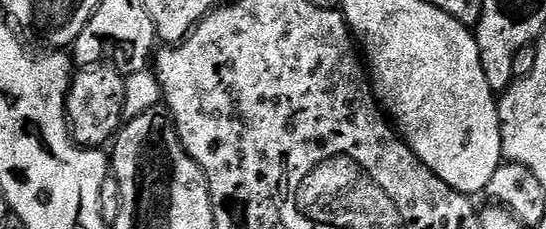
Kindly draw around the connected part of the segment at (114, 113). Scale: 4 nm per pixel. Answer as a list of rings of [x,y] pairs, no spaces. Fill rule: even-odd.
[[[106,63],[84,68],[72,76],[67,92],[67,124],[76,145],[97,149],[106,146],[106,141],[108,144],[118,134],[124,120],[126,81],[124,74]]]

